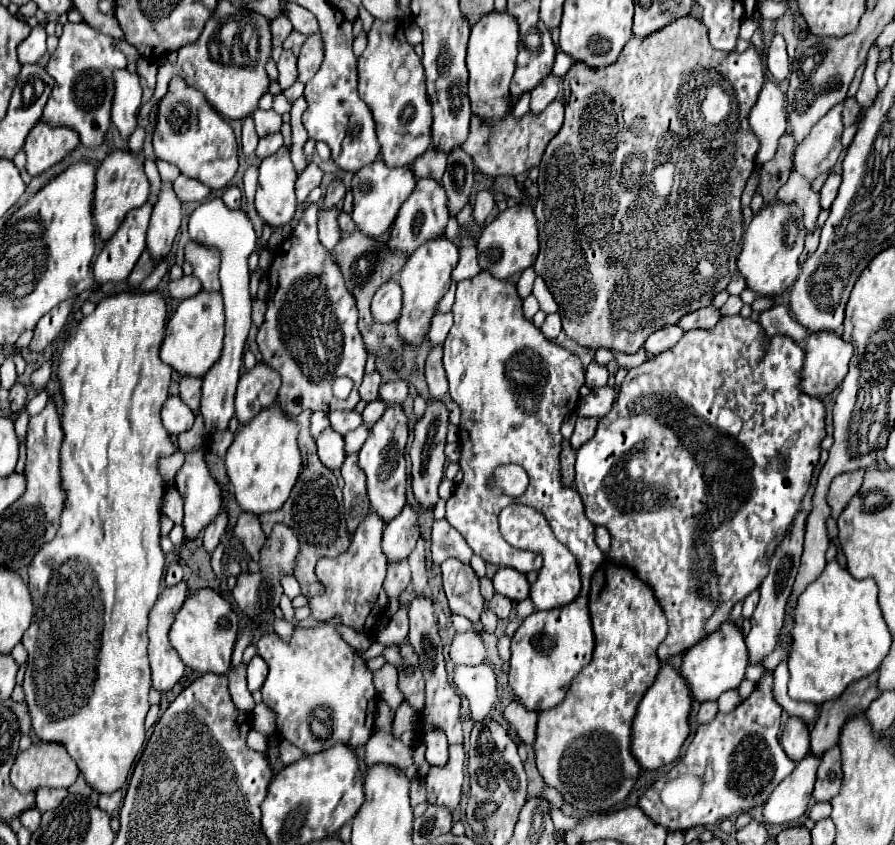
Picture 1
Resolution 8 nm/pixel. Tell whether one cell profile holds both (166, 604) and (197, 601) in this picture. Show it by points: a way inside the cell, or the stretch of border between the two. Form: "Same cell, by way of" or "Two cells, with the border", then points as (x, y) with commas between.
Two cells, with the border (187, 671), (186, 665), (179, 657), (177, 650), (170, 644), (169, 633), (175, 617), (183, 603), (187, 600), (191, 589)

